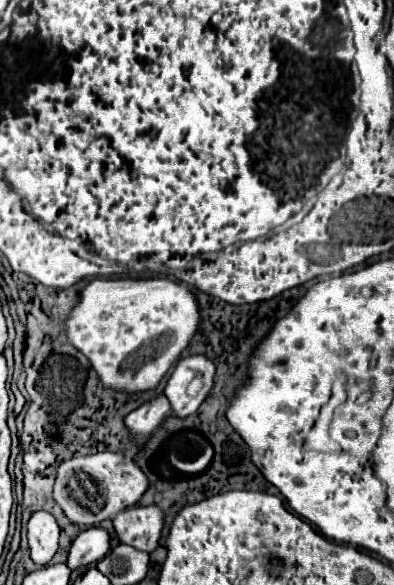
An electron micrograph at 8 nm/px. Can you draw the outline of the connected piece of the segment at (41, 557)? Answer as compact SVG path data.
M34 512L28 520L28 550L30 558L38 566L46 566L54 552L58 550L58 536L60 528L52 514L48 512Z

